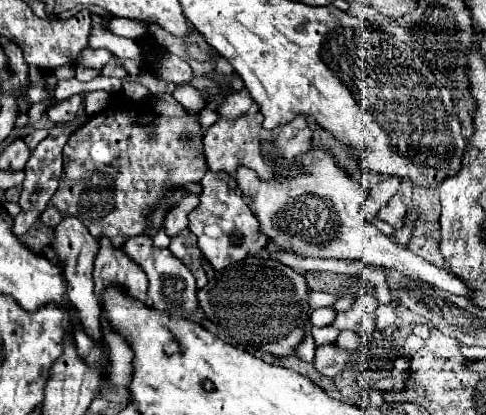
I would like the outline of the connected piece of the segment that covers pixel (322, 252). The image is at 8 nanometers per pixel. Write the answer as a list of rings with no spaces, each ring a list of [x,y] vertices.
[[[311,147],[301,163],[303,175],[295,175],[295,179],[279,177],[261,181],[247,167],[237,171],[237,189],[243,197],[253,199],[253,213],[261,221],[261,231],[269,237],[269,241],[279,245],[283,251],[291,251],[301,257],[361,259],[377,267],[397,269],[405,277],[421,279],[449,293],[463,297],[469,295],[469,287],[453,273],[447,269],[437,269],[409,249],[397,245],[391,237],[385,237],[373,223],[365,221],[361,207],[365,203],[367,191],[361,183],[353,181],[345,171],[341,171],[329,153]]]

